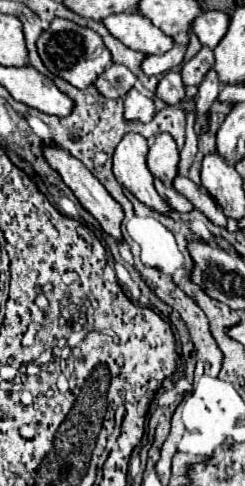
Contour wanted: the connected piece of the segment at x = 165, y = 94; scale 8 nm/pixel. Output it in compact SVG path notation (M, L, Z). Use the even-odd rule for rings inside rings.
M167 72L155 88L155 96L161 98L165 104L179 104L183 100L183 94L185 86L179 72Z

